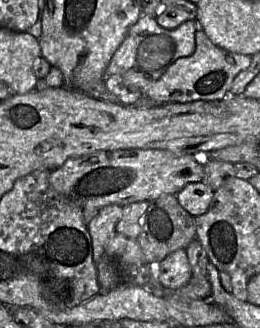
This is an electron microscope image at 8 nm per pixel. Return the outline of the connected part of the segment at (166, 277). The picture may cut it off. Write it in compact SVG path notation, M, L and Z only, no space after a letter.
M177 249L155 265L158 284L167 291L178 290L192 278L185 249Z

